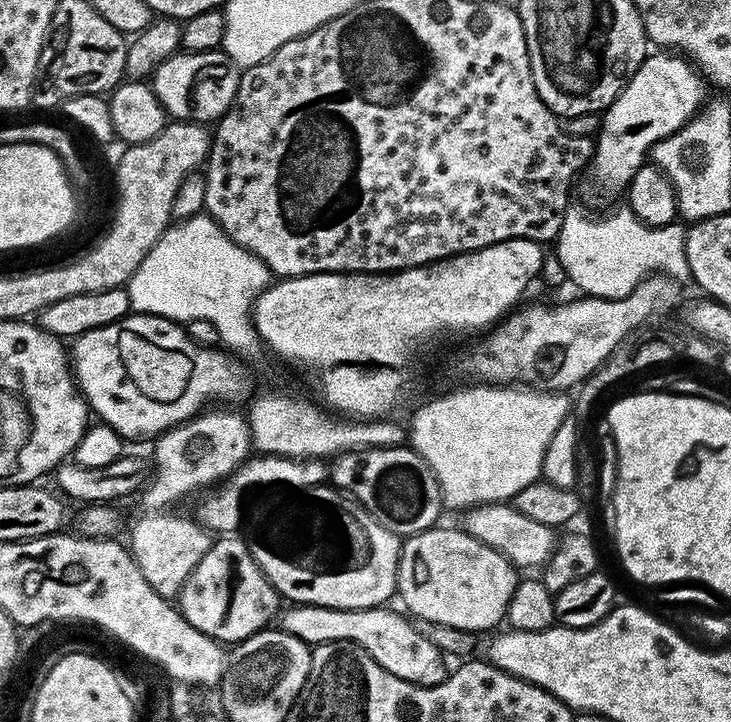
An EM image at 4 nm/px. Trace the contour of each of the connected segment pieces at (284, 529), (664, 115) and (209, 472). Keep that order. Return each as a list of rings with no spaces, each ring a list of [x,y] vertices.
[[[326,483],[285,500],[288,501],[269,514],[268,524],[264,520],[257,522],[252,537],[246,540],[247,550],[256,561],[257,568],[283,599],[285,596],[288,602],[296,606],[313,604],[327,608],[375,608],[394,596],[401,537],[374,519],[351,492]]]
[[[660,50],[650,54],[642,62],[642,66],[628,80],[628,85],[618,94],[618,98],[609,108],[604,109],[598,135],[594,140],[594,159],[590,168],[596,171],[596,180],[608,192],[627,189],[634,174],[646,163],[646,157],[659,140],[672,136],[700,111],[705,103],[704,88],[706,81],[699,71],[683,55],[669,54]]]
[[[224,406],[213,408],[216,408],[213,412],[201,411],[192,419],[185,420],[184,423],[177,424],[175,428],[155,437],[156,453],[152,456],[150,479],[143,485],[138,496],[140,513],[132,524],[130,551],[138,570],[142,570],[142,578],[146,578],[153,590],[165,598],[175,597],[179,593],[210,547],[209,533],[205,532],[191,515],[179,516],[168,508],[174,507],[179,500],[186,499],[191,492],[199,493],[201,490],[211,489],[221,480],[225,480],[236,467],[248,459],[252,448],[252,435],[248,433],[247,419],[241,413],[240,416],[236,413],[239,411],[229,410]]]

